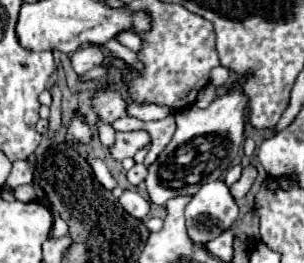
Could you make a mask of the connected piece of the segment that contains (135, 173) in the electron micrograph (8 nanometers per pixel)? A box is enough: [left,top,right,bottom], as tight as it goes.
[127,164,147,186]

